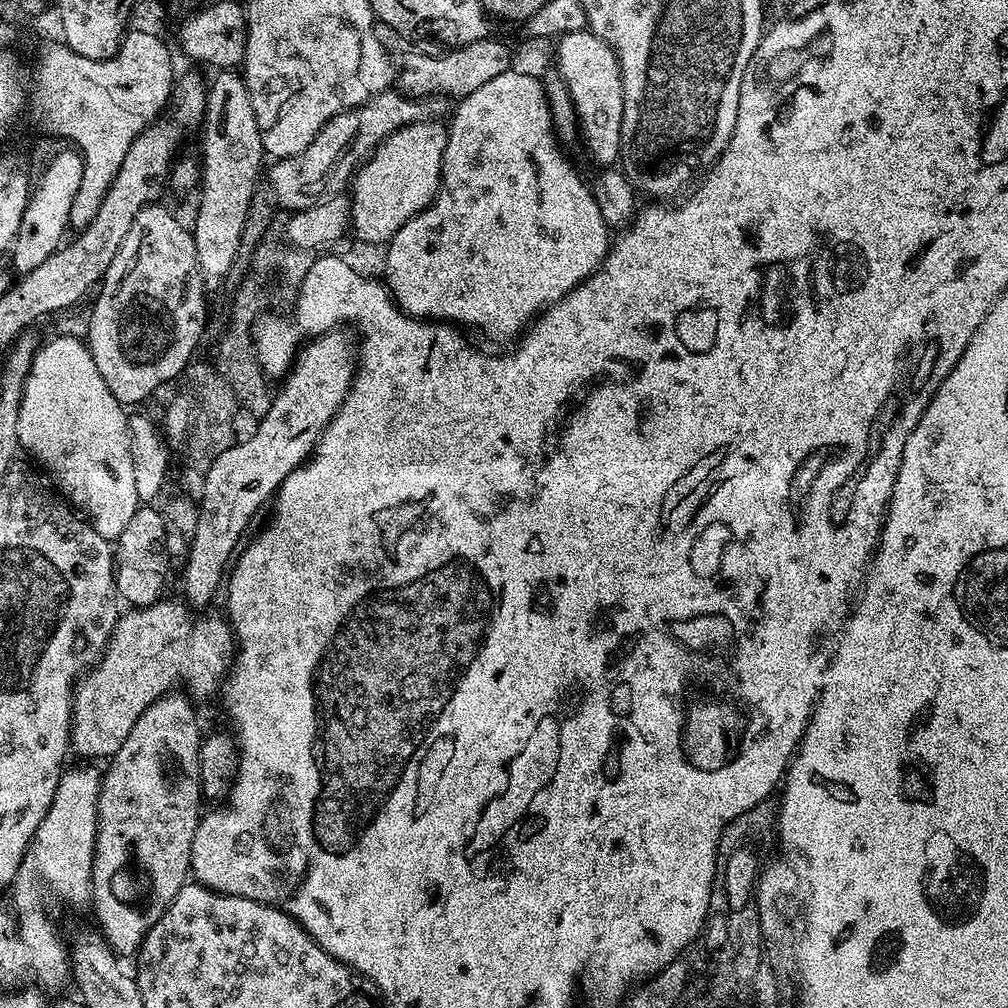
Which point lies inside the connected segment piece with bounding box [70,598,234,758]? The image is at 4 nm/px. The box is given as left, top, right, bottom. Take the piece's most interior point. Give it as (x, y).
(154, 648)

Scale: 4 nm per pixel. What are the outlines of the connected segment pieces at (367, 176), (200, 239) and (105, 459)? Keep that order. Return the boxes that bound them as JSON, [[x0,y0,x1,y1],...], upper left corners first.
[[350,123,448,245],[190,70,266,290],[18,336,142,542]]

